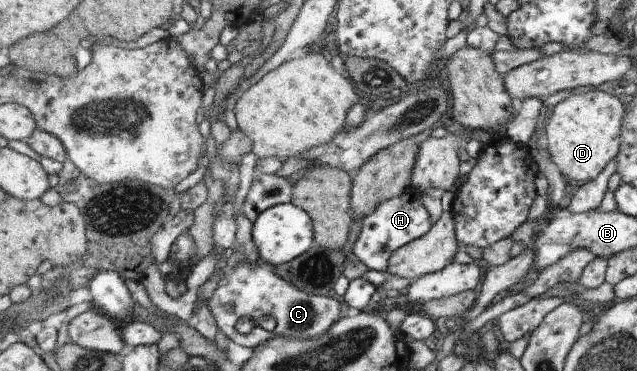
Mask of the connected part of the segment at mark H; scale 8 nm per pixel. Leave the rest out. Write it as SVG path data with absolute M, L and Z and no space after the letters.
M410 190L381 204L375 212L365 216L361 223L361 232L354 242L353 253L369 270L386 273L388 265L391 264L392 255L397 250L432 231L431 219L427 209L421 203L421 196Z

